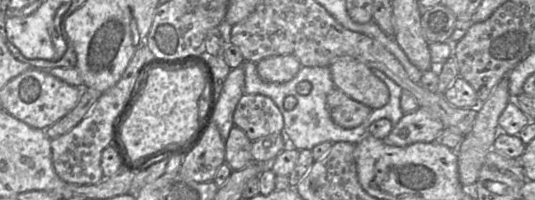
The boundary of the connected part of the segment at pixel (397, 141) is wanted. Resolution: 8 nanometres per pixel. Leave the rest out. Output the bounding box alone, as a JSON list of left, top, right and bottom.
[383,107,444,147]

